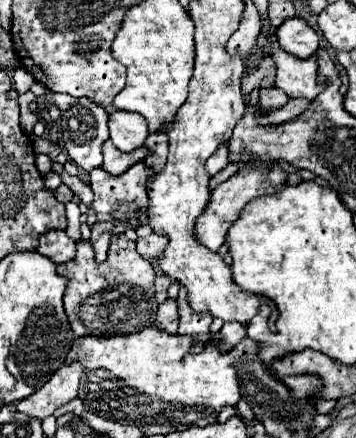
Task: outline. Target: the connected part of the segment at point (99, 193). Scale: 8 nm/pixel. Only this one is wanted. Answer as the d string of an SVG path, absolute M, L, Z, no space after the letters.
M136 163L128 169L128 173L114 177L108 175L104 169L96 169L90 173L90 187L94 191L92 209L96 213L96 223L92 225L92 247L96 253L96 261L106 259L108 241L116 233L124 233L126 229L136 229L146 223L146 207L148 207L148 195L146 195L146 181L150 177L150 169L144 163Z

